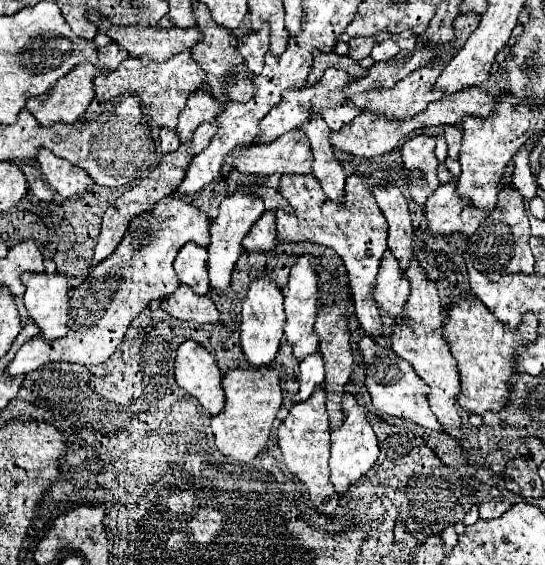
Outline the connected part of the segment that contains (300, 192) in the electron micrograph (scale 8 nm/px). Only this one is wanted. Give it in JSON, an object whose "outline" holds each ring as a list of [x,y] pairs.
{"outline":[[[374,171],[370,177],[362,175],[350,175],[346,179],[344,187],[344,197],[342,205],[336,201],[330,201],[318,179],[310,173],[306,175],[282,175],[278,191],[282,197],[288,199],[290,207],[294,209],[292,213],[286,213],[282,209],[276,209],[276,225],[278,225],[278,243],[300,243],[300,241],[310,241],[318,243],[324,247],[332,247],[344,261],[350,277],[350,287],[352,287],[352,297],[354,297],[354,311],[358,317],[358,325],[364,331],[364,335],[376,339],[382,337],[382,321],[380,321],[380,311],[378,305],[372,297],[374,291],[374,281],[376,273],[380,269],[380,259],[376,251],[376,239],[386,243],[386,219],[382,217],[382,211],[378,209],[370,189],[374,185],[390,181],[392,171]]]}

